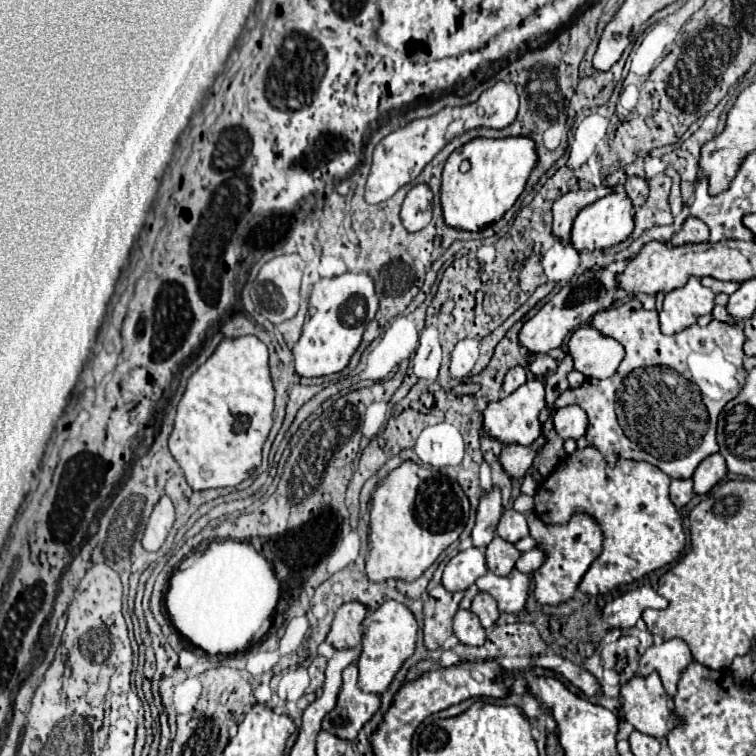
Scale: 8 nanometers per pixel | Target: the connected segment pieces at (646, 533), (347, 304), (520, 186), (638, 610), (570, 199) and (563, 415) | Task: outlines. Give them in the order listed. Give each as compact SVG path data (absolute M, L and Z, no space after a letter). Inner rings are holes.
M588 446L584 450L576 450L572 456L566 456L556 470L544 478L542 484L538 484L536 490L536 516L544 524L566 524L574 514L588 514L596 520L604 534L602 542L602 552L600 556L590 564L586 574L582 576L578 590L590 596L606 594L616 590L622 584L630 584L634 580L640 580L648 572L662 568L670 562L676 562L684 550L684 530L682 530L682 518L672 504L668 496L668 486L670 486L670 476L660 472L660 468L644 462L634 462L634 460L618 460L614 468L610 468L602 456L600 450Z
M344 272L334 278L320 278L310 294L302 336L294 346L296 372L300 376L328 376L344 370L376 310L378 296L374 278L368 272Z
M530 136L510 138L476 138L454 150L442 172L442 210L444 220L452 228L480 232L486 226L498 222L506 210L514 206L524 192L530 172L538 164L536 144ZM470 160L470 170L460 172L460 162Z
M640 586L608 602L602 610L602 620L608 622L612 628L632 628L646 608L666 606L668 600L664 600L652 586Z
M592 188L592 190L578 190L578 192L568 192L562 198L558 198L552 206L554 212L554 224L552 224L552 234L562 242L570 244L570 230L576 214L586 208L588 204L604 198L610 194L612 188Z
M580 406L560 408L560 410L556 410L552 420L554 420L554 428L556 428L558 436L562 436L564 440L566 438L578 440L580 436L586 434L586 428L588 428L586 412Z

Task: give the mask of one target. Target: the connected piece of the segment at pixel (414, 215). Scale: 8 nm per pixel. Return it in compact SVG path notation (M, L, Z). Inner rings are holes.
M416 184L404 198L402 220L408 232L418 232L432 220L432 190L428 184Z

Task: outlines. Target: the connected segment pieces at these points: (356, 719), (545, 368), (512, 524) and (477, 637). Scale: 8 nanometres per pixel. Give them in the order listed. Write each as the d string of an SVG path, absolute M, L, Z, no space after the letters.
M350 664L342 672L342 688L336 700L336 708L322 720L322 730L352 742L360 728L380 708L380 696L366 694L358 688L358 668Z
M536 356L536 360L530 364L530 372L536 376L536 378L544 378L548 374L552 374L556 370L556 360L550 358L550 356Z
M504 510L500 522L498 522L498 536L508 540L508 542L518 542L520 538L528 536L528 524L526 524L526 518L516 512L516 510Z
M458 610L454 616L454 634L462 644L482 646L486 642L486 630L482 628L478 616L470 610Z

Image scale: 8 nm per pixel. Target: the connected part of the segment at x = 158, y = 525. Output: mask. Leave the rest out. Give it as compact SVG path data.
M162 496L148 518L148 524L146 524L146 530L142 536L142 546L150 552L158 550L164 544L164 540L166 540L172 524L174 524L174 518L176 516L174 516L172 500L168 496Z

